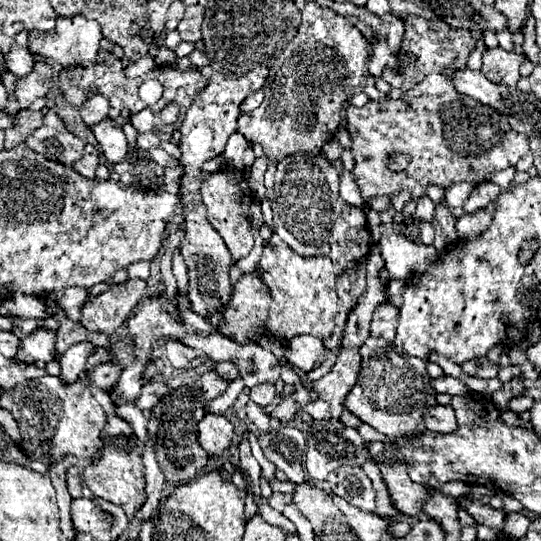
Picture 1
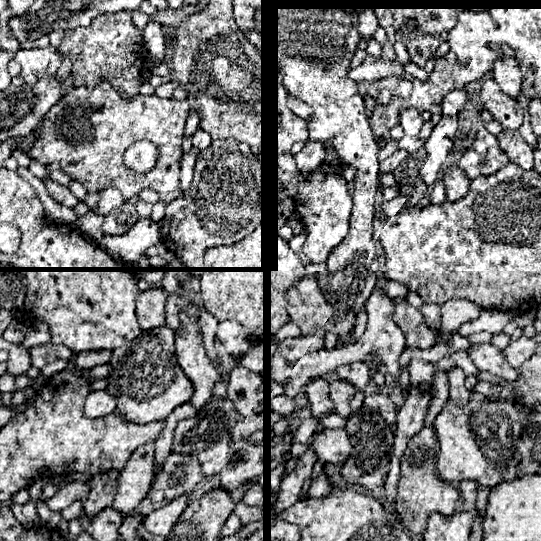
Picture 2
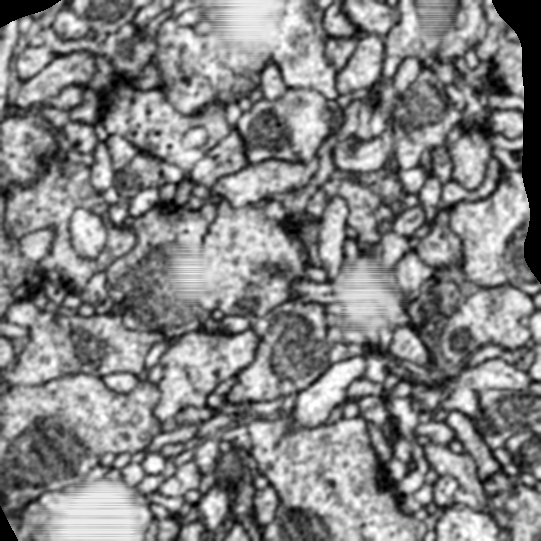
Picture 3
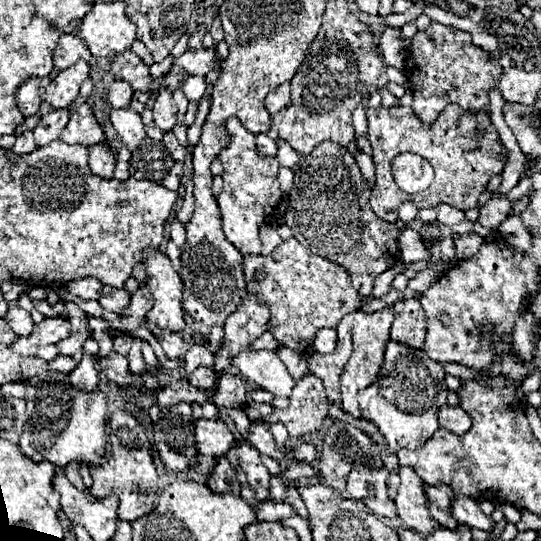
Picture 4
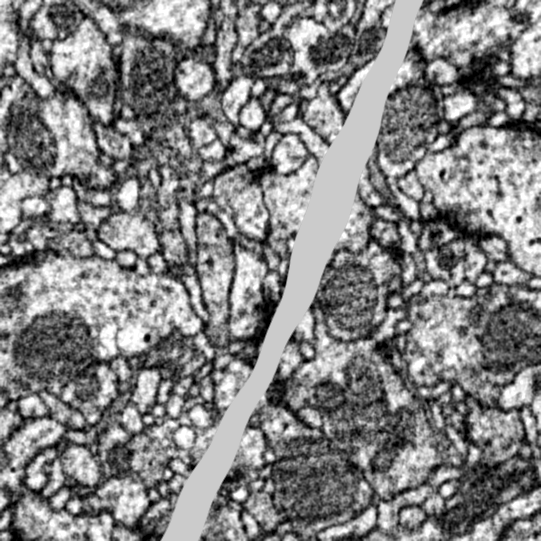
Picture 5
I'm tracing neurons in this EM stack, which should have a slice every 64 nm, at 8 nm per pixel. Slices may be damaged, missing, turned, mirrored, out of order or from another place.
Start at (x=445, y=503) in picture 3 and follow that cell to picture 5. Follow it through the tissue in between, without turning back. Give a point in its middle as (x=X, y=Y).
(x=36, y=205)

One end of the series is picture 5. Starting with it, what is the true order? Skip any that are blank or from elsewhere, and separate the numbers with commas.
5, 1, 2, 4, 3

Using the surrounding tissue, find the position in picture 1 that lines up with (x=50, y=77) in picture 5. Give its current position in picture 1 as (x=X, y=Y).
(x=81, y=463)

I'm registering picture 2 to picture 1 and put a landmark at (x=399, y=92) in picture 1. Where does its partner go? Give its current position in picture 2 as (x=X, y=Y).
(x=135, y=87)

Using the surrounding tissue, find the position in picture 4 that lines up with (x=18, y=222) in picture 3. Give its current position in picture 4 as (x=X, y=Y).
(x=452, y=119)

